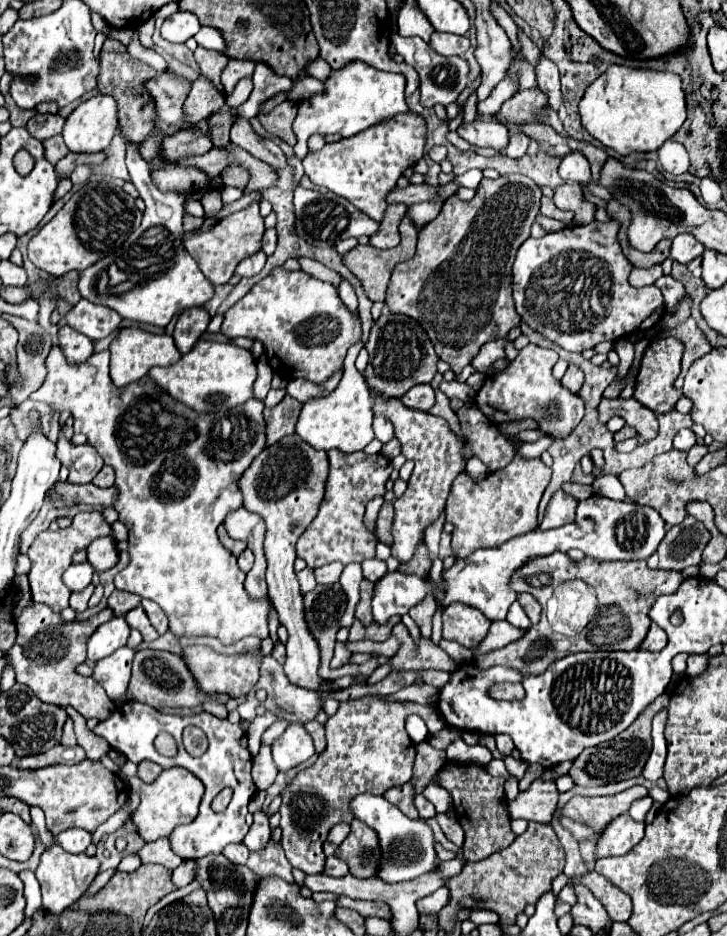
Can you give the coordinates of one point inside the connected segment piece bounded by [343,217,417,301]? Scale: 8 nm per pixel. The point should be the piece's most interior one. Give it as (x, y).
(373, 266)

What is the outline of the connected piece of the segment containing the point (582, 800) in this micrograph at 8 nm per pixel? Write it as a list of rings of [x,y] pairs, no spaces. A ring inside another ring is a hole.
[[[635,785],[635,787],[627,789],[627,791],[615,793],[615,795],[605,795],[605,797],[581,797],[581,795],[575,795],[573,799],[569,799],[565,803],[561,815],[591,827],[597,835],[601,835],[605,831],[605,827],[615,817],[627,813],[631,803],[637,797],[645,797],[645,793],[647,791],[645,791],[643,785]]]

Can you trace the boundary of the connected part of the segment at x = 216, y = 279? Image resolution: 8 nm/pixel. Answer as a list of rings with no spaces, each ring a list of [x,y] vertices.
[[[253,203],[247,209],[241,209],[237,213],[231,213],[227,217],[223,217],[213,229],[201,233],[201,235],[193,235],[189,239],[185,239],[185,249],[191,253],[191,257],[197,261],[197,265],[201,267],[203,275],[213,283],[213,285],[223,285],[231,279],[231,275],[235,273],[235,267],[241,259],[257,253],[261,249],[261,237],[263,237],[263,217],[259,215],[259,205]]]

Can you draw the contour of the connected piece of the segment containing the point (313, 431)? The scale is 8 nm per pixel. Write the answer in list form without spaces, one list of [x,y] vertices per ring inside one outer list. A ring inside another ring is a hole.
[[[355,343],[347,351],[345,359],[345,371],[343,379],[339,381],[337,389],[329,393],[327,397],[311,399],[303,405],[299,421],[295,425],[295,433],[307,441],[315,449],[339,449],[343,453],[355,453],[359,449],[365,449],[369,441],[373,441],[373,411],[371,411],[371,397],[369,397],[369,385],[365,383],[363,375],[355,367],[355,359],[361,351],[363,343]]]

